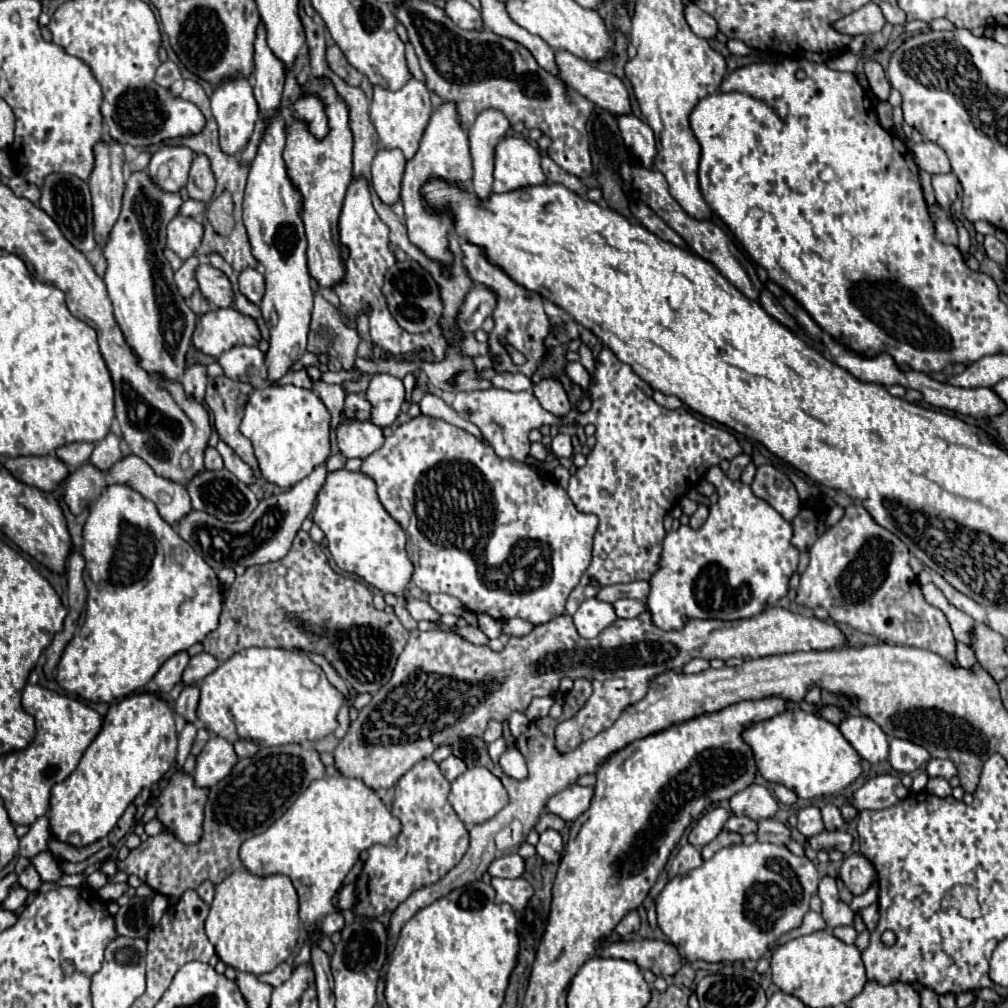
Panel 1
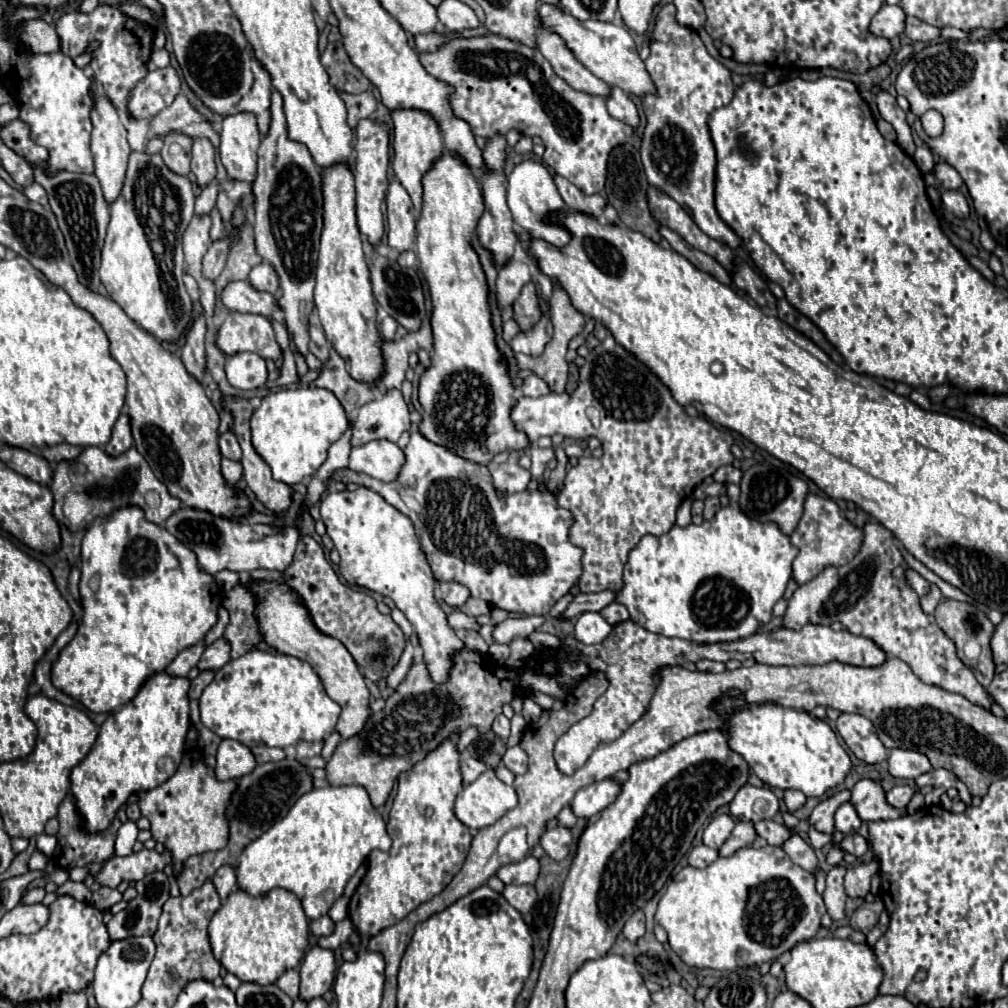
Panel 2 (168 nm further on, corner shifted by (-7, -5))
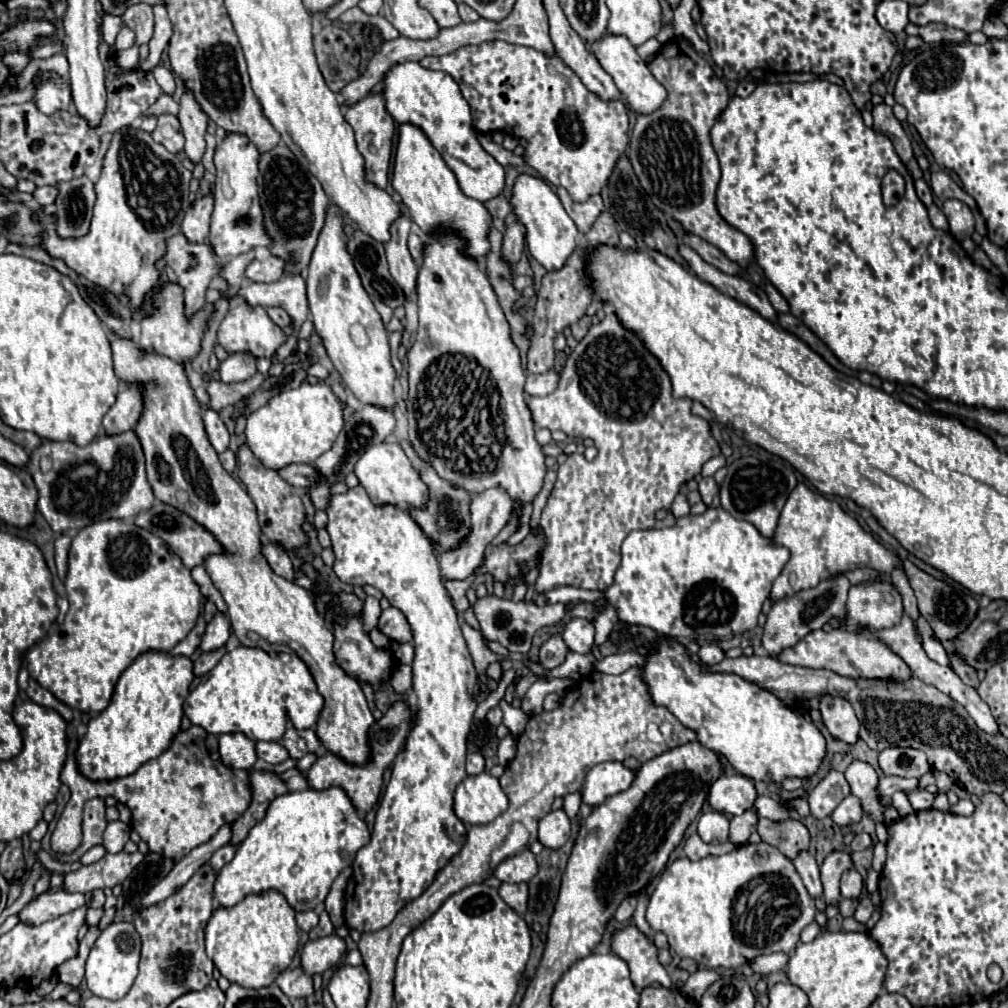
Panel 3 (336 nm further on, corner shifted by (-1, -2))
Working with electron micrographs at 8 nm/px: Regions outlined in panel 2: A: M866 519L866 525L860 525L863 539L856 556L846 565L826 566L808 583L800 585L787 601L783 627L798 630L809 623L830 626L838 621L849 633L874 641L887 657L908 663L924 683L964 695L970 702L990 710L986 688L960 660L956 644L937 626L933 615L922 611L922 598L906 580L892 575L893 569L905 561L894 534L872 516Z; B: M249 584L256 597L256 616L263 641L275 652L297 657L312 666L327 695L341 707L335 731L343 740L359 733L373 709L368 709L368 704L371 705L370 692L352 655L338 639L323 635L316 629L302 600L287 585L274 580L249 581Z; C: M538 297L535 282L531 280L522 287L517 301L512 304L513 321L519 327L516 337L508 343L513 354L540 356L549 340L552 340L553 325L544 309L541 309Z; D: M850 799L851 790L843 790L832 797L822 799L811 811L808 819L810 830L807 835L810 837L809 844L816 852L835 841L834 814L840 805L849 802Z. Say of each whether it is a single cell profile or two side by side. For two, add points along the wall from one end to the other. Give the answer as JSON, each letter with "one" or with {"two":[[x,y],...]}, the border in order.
{"A":"one","B":"one","C":{"two":[[545,314],[528,330],[519,332]]},"D":{"two":[[810,826],[822,832],[833,836]]}}

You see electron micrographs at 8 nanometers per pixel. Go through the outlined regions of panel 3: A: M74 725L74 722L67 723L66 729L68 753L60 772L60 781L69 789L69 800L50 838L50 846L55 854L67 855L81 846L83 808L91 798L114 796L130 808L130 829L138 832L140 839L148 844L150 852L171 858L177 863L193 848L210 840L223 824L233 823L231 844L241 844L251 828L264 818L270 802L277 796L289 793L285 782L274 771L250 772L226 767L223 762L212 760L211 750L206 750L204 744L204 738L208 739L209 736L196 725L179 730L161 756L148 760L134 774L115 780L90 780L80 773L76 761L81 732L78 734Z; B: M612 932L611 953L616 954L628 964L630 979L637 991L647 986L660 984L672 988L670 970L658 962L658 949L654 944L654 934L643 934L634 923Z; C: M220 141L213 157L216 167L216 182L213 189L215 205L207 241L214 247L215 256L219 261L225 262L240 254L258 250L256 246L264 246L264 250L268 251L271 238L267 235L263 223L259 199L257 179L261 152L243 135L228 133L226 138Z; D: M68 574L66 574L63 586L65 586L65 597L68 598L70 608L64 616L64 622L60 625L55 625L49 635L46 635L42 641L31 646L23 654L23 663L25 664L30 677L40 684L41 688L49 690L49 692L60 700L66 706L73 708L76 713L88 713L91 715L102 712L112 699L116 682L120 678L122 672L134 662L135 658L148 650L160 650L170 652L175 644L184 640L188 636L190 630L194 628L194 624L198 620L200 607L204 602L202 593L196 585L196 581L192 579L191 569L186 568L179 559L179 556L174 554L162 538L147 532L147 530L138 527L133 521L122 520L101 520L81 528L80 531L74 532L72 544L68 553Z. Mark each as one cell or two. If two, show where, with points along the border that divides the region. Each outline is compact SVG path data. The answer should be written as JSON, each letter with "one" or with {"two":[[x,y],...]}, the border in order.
{"A":{"two":[[249,771],[247,777],[250,784],[249,804],[233,823]]},"B":"one","C":"one","D":"one"}

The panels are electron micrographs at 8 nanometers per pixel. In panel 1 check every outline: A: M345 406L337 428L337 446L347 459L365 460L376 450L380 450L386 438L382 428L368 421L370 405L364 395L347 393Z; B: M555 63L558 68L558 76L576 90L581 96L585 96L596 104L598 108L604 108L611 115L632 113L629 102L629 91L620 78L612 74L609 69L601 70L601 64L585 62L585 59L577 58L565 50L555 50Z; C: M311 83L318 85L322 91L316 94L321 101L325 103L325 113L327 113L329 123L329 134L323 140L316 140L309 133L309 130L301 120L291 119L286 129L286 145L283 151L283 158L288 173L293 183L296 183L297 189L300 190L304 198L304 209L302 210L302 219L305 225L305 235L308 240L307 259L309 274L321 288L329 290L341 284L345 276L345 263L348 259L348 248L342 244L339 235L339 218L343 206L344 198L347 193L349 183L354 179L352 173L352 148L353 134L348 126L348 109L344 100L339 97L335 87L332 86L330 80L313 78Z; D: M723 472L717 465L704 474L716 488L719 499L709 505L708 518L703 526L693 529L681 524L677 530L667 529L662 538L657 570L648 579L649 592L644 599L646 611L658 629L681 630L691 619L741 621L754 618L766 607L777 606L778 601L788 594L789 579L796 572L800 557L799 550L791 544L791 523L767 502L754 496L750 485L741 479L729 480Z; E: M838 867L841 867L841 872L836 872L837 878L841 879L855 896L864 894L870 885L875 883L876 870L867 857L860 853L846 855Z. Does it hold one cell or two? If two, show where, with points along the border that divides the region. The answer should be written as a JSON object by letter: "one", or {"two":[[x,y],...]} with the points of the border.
{"A":{"two":[[342,414],[356,421],[367,421]]},"B":"one","C":"one","D":"one","E":"one"}

